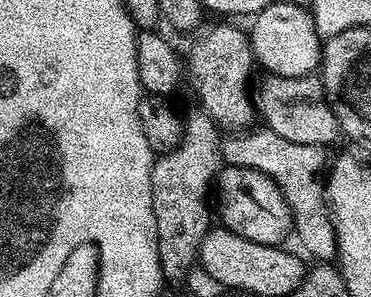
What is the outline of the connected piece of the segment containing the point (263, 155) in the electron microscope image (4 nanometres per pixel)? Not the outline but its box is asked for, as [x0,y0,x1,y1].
[222,128,336,260]

